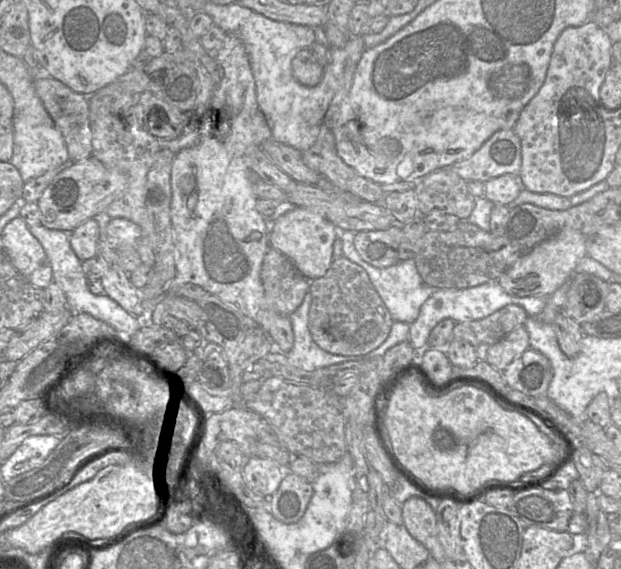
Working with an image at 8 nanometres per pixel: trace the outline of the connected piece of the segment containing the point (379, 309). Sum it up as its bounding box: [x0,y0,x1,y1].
[308,256,395,356]

